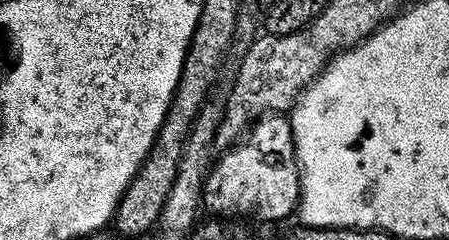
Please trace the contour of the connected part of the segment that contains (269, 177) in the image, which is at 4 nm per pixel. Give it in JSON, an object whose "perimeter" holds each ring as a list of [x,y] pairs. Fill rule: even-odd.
{"perimeter":[[[288,115],[262,116],[253,125],[248,139],[226,152],[229,153],[221,161],[218,159],[212,165],[205,181],[203,204],[206,209],[238,212],[241,216],[258,216],[261,220],[285,220],[298,211],[301,174],[297,166],[297,146],[293,143],[293,125]]]}

